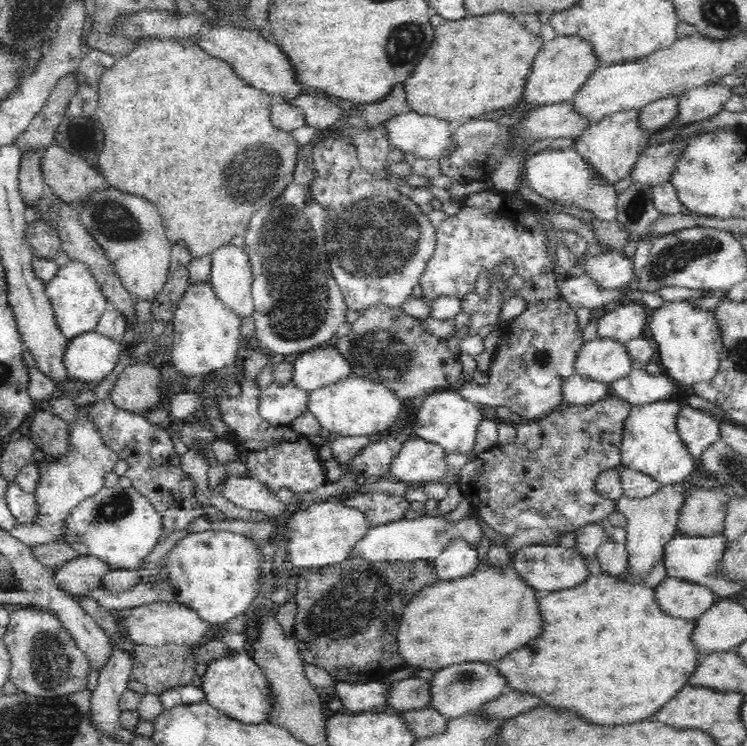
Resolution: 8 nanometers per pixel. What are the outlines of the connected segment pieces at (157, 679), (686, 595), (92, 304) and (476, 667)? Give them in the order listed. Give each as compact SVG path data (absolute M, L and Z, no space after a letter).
M135 643L134 666L131 672L131 680L142 682L149 694L160 696L166 690L188 686L199 681L198 678L198 656L197 650L200 645L187 645L186 643L162 643L159 645L147 645L146 643Z
M668 577L654 589L664 610L678 617L698 618L720 599L713 590L683 578Z
M70 260L67 265L59 267L56 277L45 285L45 294L53 307L61 330L70 341L79 338L81 334L96 331L102 316L111 308L109 298L99 280L92 275L92 271L84 262Z
M468 661L454 663L440 669L433 677L434 698L430 705L438 707L448 718L452 718L467 710L480 709L484 703L500 698L510 689L510 679L496 663Z

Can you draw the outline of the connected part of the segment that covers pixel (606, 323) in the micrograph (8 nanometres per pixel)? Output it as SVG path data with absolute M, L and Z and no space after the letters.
M645 304L617 306L601 318L598 324L599 337L627 344L644 336L650 318L651 312L648 312Z

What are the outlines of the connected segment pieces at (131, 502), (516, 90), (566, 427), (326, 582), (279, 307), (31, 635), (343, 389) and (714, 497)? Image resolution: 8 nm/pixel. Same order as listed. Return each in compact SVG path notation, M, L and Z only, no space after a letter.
M118 483L113 488L102 487L95 495L84 499L74 510L72 516L68 518L70 532L68 536L62 538L67 544L74 546L82 554L90 557L97 557L108 562L112 569L137 570L142 569L146 564L148 556L156 550L164 536L165 518L162 511L157 509L150 498L142 494L142 491L132 484L124 488Z
M510 14L476 15L466 20L446 19L442 26L436 28L436 40L430 48L430 54L426 54L416 74L404 83L406 97L414 111L450 119L455 124L480 118L487 112L504 110L523 99L533 72L534 60L545 44L546 40L538 32L528 30Z
M610 396L604 400L585 405L565 402L560 408L554 410L554 413L551 413L548 416L543 416L536 420L527 420L516 425L518 436L516 436L516 440L512 443L499 443L494 446L494 448L490 448L490 450L486 452L468 459L468 462L461 468L460 480L458 480L458 483L460 483L460 486L464 489L466 498L471 502L471 512L478 514L490 527L496 530L498 534L502 534L506 552L511 560L518 550L525 549L528 546L558 546L560 545L562 536L566 536L568 533L577 532L590 523L601 523L603 520L606 521L612 514L618 512L618 499L602 495L600 490L597 489L597 480L598 476L600 476L604 470L622 463L622 442L624 442L626 422L632 412L632 403L618 396Z
M353 556L340 565L310 567L302 570L298 578L298 590L294 598L300 603L296 616L294 640L300 643L303 662L324 668L334 680L347 683L380 681L406 665L401 653L398 630L404 618L406 606L426 586L441 581L437 564L433 560L388 561L369 560Z
M292 184L276 200L254 213L244 234L246 251L250 253L254 265L253 287L257 313L256 334L252 343L266 348L276 356L290 355L292 352L310 351L330 342L338 329L349 320L348 304L340 291L336 279L331 274L329 260L324 250L326 213L312 197L309 187Z
M13 607L4 638L14 655L10 682L24 693L59 697L86 690L91 668L86 660L78 660L78 645L68 642L68 631L56 615L30 607Z
M356 374L350 375L337 385L328 386L312 393L311 412L317 417L325 434L341 436L372 436L389 430L402 418L404 399L384 383L375 383Z
M711 490L689 494L678 522L679 535L718 535L724 531L731 495Z

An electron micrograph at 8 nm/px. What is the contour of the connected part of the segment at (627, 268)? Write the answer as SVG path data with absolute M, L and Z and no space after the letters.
M604 249L604 253L585 260L578 271L592 274L600 288L620 292L637 277L635 267L634 258L626 257L623 251Z

